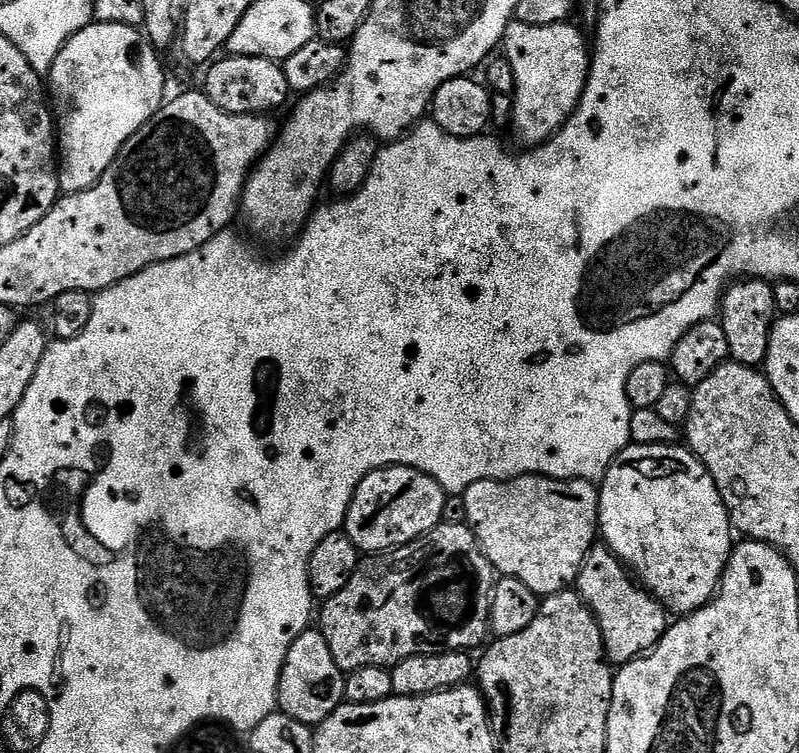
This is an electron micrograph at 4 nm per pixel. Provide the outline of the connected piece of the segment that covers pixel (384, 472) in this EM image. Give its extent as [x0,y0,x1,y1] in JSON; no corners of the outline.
[346,468,445,554]

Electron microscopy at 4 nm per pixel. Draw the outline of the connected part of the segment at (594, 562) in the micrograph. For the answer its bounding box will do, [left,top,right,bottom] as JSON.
[575,546,670,665]

